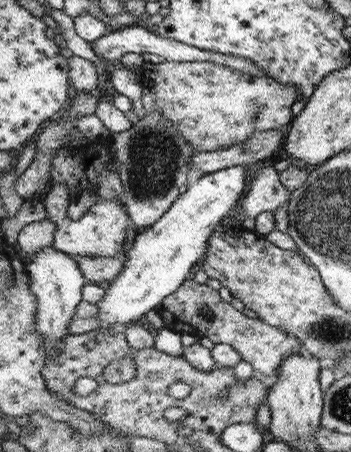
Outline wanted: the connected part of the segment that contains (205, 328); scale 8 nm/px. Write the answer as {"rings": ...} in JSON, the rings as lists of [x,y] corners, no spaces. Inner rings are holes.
{"rings":[[[191,279],[187,284],[182,284],[178,290],[170,294],[170,298],[165,299],[163,304],[157,309],[157,312],[162,315],[166,327],[174,330],[176,335],[190,333],[190,335],[194,335],[198,339],[208,337],[214,344],[231,345],[241,355],[241,359],[250,363],[254,370],[264,373],[268,377],[278,376],[278,370],[280,370],[282,362],[289,355],[299,353],[303,346],[295,333],[287,332],[280,327],[274,327],[273,324],[264,323],[258,318],[248,318],[234,308],[232,304],[224,302],[220,298],[218,290],[212,289],[207,283],[198,284]]]}

